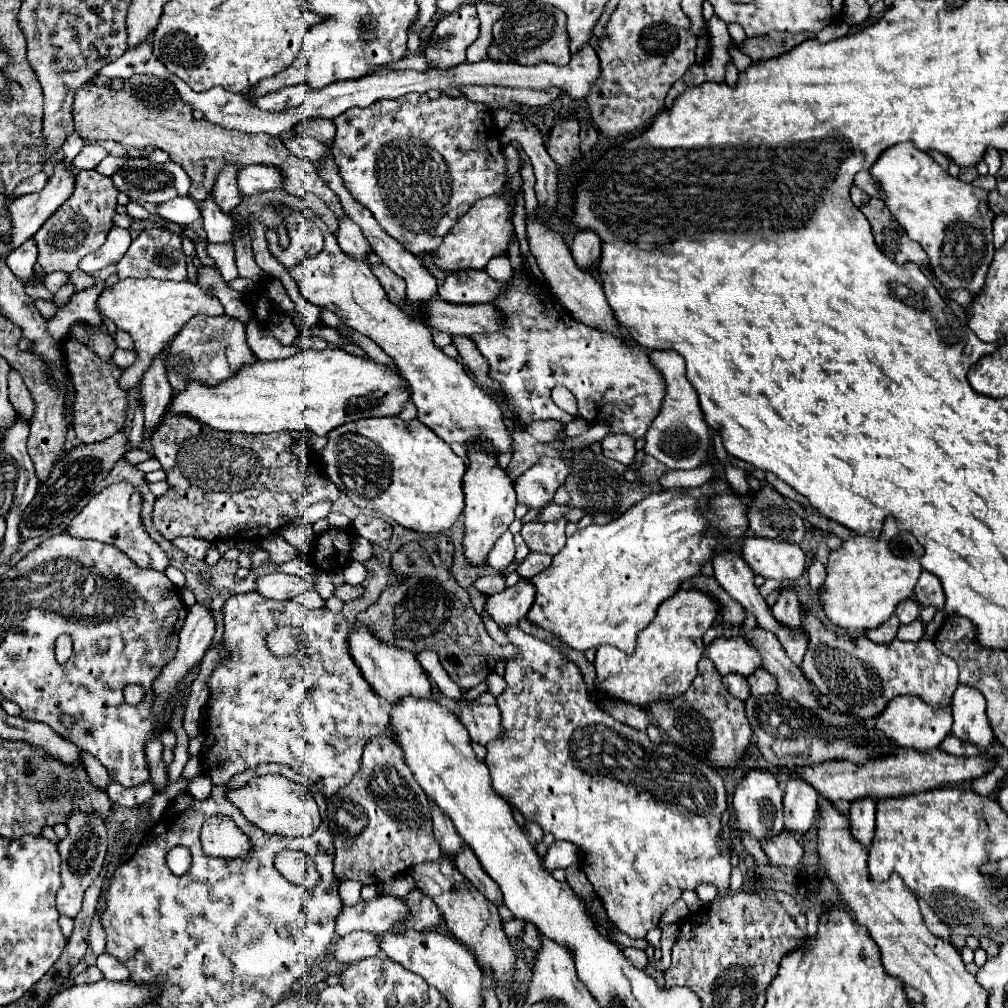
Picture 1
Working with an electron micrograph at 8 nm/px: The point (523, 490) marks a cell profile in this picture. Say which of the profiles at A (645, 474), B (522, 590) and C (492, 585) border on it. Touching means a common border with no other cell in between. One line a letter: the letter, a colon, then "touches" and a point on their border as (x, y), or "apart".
A: touches (568, 472)
B: apart
C: apart

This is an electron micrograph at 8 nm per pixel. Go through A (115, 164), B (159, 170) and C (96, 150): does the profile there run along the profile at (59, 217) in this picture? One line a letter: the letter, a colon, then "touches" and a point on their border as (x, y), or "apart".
A: touches (102, 173)
B: touches (114, 183)
C: touches (85, 169)

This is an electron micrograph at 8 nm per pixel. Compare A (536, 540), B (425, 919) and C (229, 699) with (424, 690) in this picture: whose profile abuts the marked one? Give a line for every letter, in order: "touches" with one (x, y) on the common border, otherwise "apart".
A: apart
B: apart
C: touches (361, 673)

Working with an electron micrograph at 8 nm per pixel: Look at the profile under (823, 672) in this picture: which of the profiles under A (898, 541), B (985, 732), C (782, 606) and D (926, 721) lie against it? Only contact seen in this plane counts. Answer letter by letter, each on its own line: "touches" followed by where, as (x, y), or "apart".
A: touches (854, 633)
B: touches (952, 695)
C: touches (801, 619)
D: touches (911, 695)

